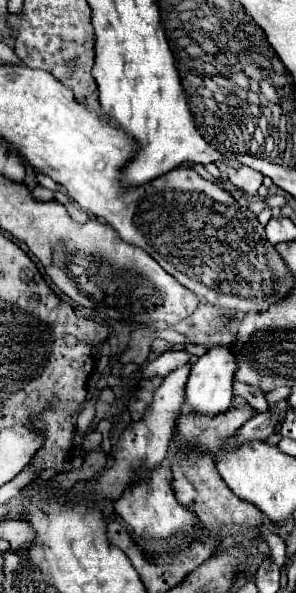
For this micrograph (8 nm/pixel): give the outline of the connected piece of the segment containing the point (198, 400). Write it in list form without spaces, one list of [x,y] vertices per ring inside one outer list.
[[[210,348],[204,356],[198,358],[198,362],[192,364],[190,378],[186,384],[186,406],[198,414],[198,416],[220,416],[230,410],[232,406],[232,380],[234,380],[236,364],[228,348]]]

